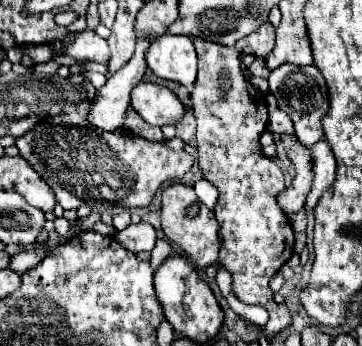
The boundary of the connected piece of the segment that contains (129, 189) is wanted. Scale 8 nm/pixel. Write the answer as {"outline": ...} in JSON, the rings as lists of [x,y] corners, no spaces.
{"outline":[[[90,100],[80,102],[78,106],[66,106],[62,114],[40,122],[34,130],[30,130],[30,134],[16,138],[20,156],[30,162],[30,166],[46,180],[52,190],[56,190],[56,200],[64,210],[78,210],[82,204],[90,206],[96,212],[102,212],[106,208],[144,208],[150,206],[156,190],[162,184],[182,178],[192,168],[194,156],[186,154],[184,150],[174,152],[168,146],[148,142],[124,128],[114,132],[86,128],[86,114],[90,106]]]}

